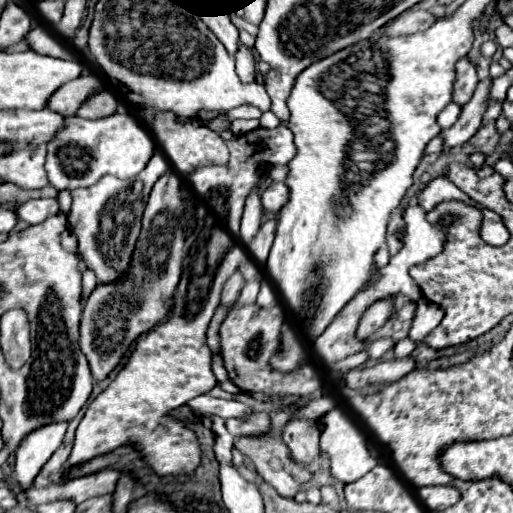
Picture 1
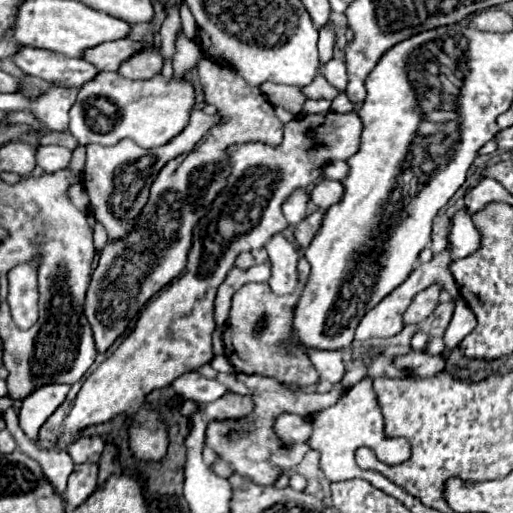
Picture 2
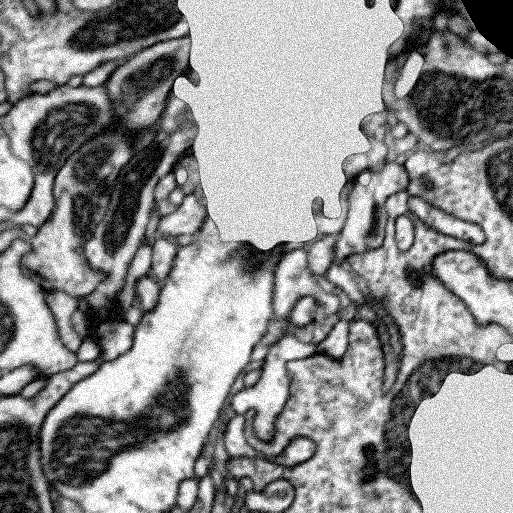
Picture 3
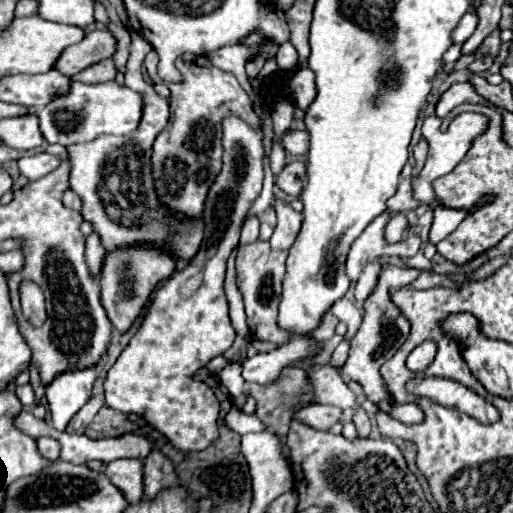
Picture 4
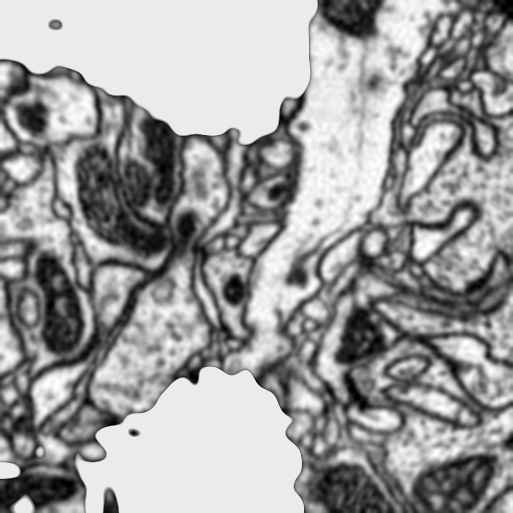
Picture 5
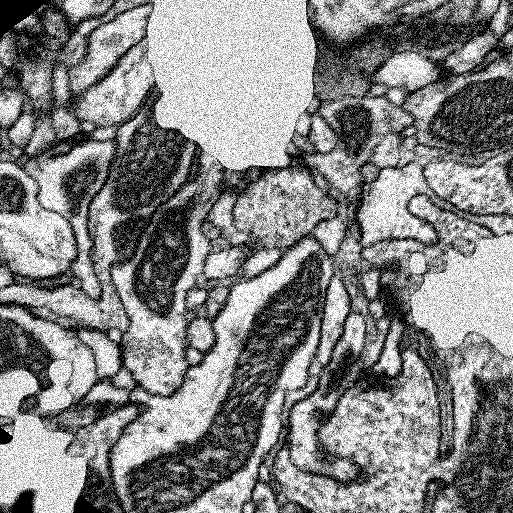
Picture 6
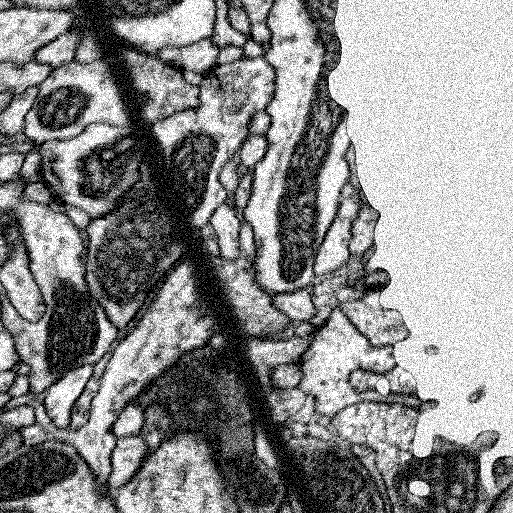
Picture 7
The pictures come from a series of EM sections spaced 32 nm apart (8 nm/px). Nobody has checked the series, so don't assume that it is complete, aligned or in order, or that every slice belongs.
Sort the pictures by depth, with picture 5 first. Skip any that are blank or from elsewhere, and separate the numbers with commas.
5, 4, 3, 1, 2, 7, 6

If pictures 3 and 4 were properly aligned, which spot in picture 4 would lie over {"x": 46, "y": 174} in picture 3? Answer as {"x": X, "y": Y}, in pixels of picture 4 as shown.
{"x": 143, "y": 141}

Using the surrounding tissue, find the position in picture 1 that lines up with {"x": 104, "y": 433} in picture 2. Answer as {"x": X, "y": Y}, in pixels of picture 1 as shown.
{"x": 115, "y": 460}

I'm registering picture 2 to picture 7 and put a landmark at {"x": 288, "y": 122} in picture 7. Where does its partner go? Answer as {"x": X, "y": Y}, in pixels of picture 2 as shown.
{"x": 371, "y": 177}

